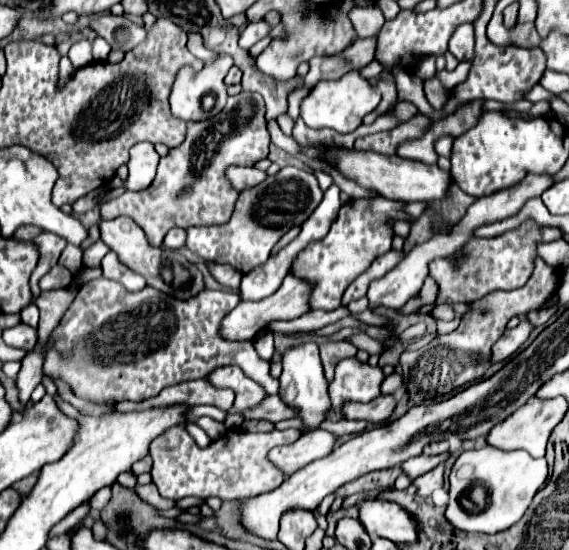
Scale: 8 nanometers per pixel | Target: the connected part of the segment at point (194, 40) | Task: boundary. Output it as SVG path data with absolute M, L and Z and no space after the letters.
M188 32L188 50L190 50L198 60L202 60L204 64L208 64L210 60L216 58L214 52L210 52L210 50L204 48L202 38L200 38L200 34L196 34L196 32Z

